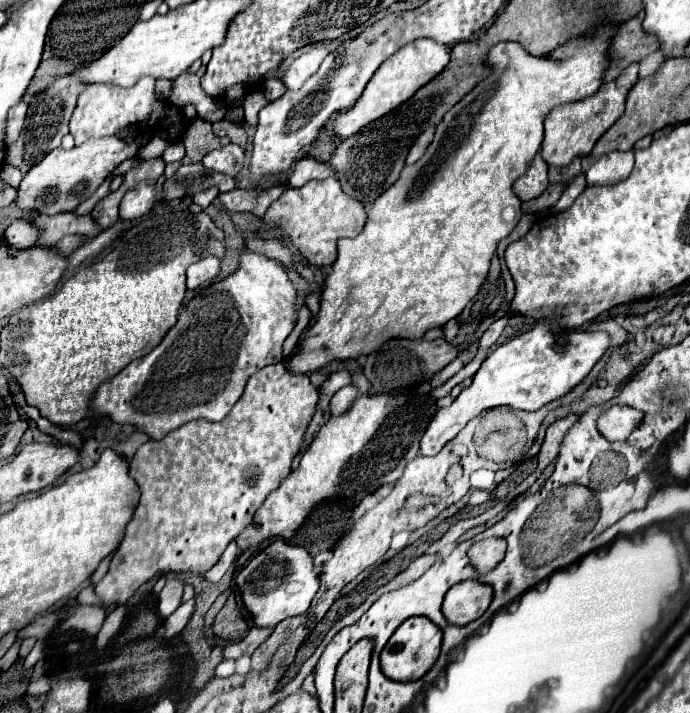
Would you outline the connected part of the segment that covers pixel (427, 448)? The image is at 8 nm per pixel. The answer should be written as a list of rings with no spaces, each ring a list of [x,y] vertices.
[[[549,323],[537,325],[531,331],[513,337],[511,341],[499,345],[489,353],[479,371],[473,377],[473,383],[461,391],[461,395],[443,409],[437,409],[425,435],[421,437],[421,455],[437,455],[445,443],[449,443],[473,417],[481,415],[487,409],[499,405],[523,411],[537,411],[543,405],[561,399],[577,383],[581,383],[593,365],[609,347],[607,333],[587,333],[587,331],[551,331]]]

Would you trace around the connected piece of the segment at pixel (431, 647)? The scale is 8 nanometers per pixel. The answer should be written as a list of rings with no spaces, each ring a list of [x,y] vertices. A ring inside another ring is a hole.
[[[411,617],[407,619],[389,639],[381,653],[381,669],[393,681],[417,681],[421,679],[437,661],[441,651],[443,631],[429,619]]]

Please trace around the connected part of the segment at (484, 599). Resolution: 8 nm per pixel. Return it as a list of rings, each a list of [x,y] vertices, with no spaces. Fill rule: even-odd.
[[[479,581],[453,585],[443,601],[443,615],[453,625],[467,625],[479,619],[493,599],[493,587]]]

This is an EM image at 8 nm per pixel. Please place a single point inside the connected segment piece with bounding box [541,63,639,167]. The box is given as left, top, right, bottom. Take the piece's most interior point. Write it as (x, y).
(571, 130)

